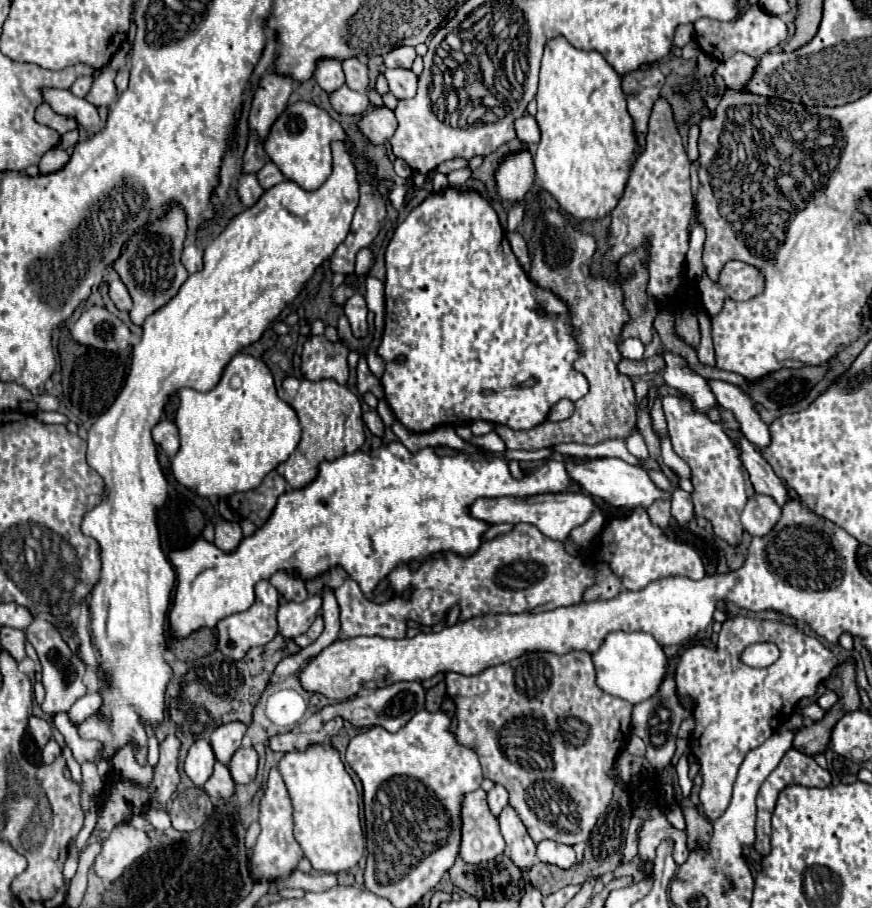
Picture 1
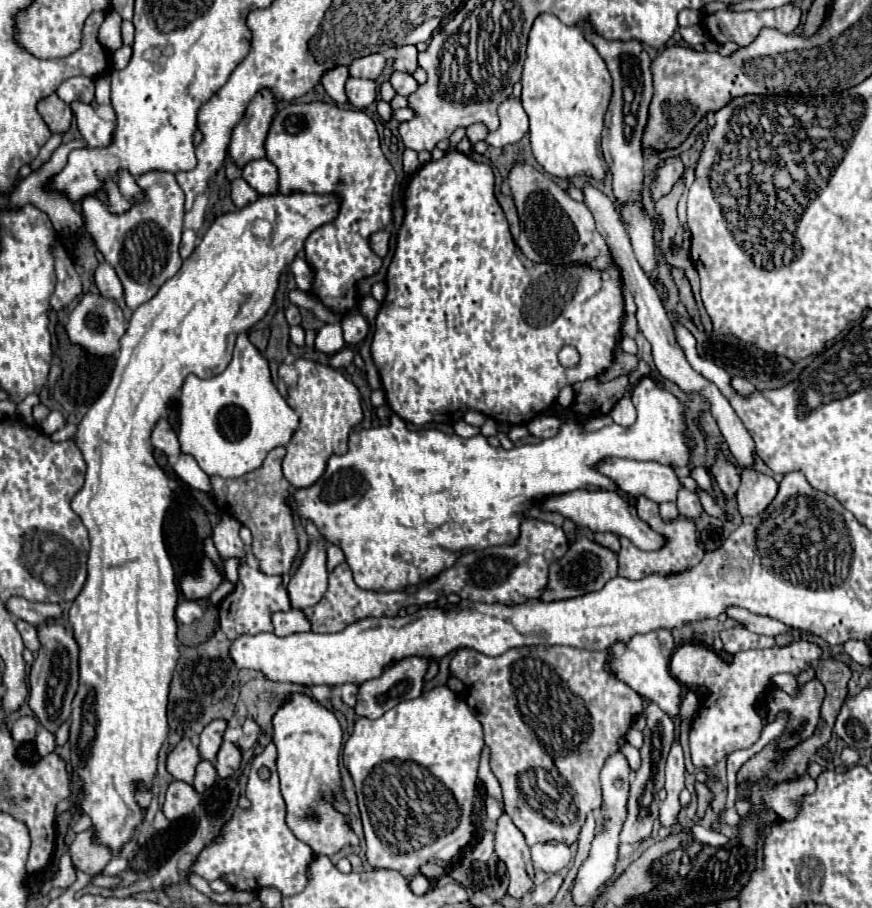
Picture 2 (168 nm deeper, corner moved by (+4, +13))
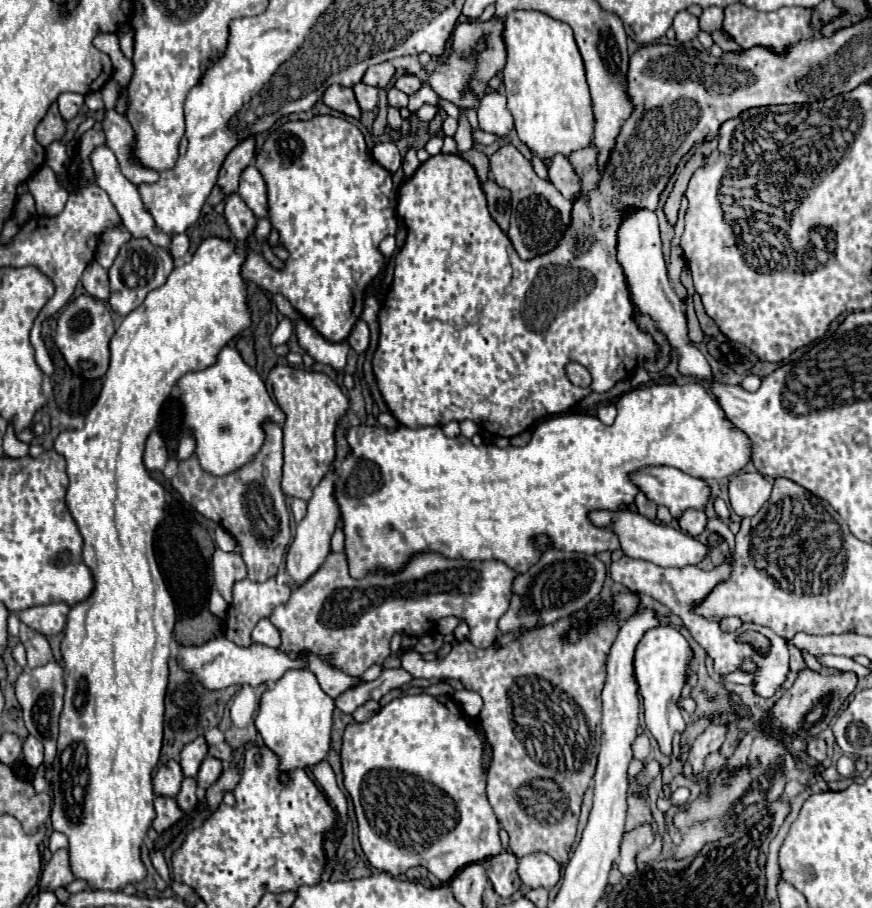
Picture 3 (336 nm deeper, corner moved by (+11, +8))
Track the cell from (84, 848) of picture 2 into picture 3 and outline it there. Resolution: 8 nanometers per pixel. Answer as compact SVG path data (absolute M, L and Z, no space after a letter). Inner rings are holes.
M58 850L46 864L42 878L40 878L40 890L56 890L60 886L66 886L74 880L74 874L70 872L68 862L68 850Z

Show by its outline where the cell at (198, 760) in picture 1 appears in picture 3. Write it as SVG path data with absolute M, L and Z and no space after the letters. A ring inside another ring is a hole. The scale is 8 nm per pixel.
M176 760L166 762L164 766L160 766L160 770L156 772L152 786L154 786L154 794L156 796L176 796L180 792L180 784L182 784L184 776L180 770L180 764Z

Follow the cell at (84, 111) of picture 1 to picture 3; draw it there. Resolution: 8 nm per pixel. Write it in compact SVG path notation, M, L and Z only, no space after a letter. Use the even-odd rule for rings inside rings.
M100 146L92 152L92 166L94 166L94 174L96 174L96 184L106 190L106 194L110 196L110 202L114 204L116 212L120 214L122 218L122 224L126 226L126 230L134 236L134 238L148 238L152 244L168 250L170 248L170 236L164 234L160 228L156 228L152 216L146 212L142 200L140 200L140 194L136 190L136 186L120 172L120 166L118 166L118 160L114 156L114 152L108 148L108 146Z

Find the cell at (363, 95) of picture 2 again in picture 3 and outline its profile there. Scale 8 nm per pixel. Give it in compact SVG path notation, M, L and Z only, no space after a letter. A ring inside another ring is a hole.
M360 82L354 86L354 94L362 110L374 110L378 106L378 88L372 88Z

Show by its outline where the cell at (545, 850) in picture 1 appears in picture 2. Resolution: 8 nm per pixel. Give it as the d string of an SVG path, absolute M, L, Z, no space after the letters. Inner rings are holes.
M537 843L531 847L531 859L535 869L547 871L547 873L559 873L561 869L565 869L571 859L573 853L569 849L569 845L565 843Z

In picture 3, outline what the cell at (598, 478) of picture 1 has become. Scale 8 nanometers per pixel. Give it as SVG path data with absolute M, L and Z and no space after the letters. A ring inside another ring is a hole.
M672 466L644 468L634 474L634 482L650 500L666 506L676 520L688 508L704 510L712 498L708 482Z

